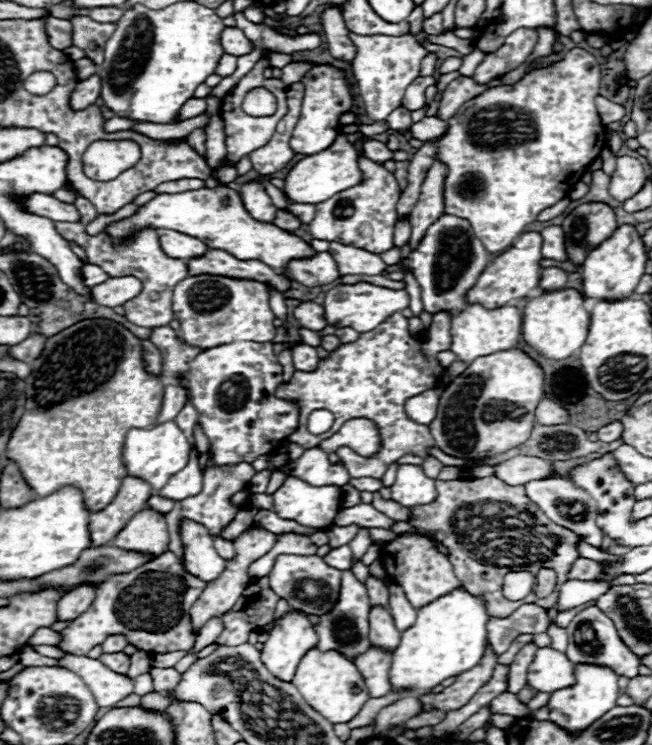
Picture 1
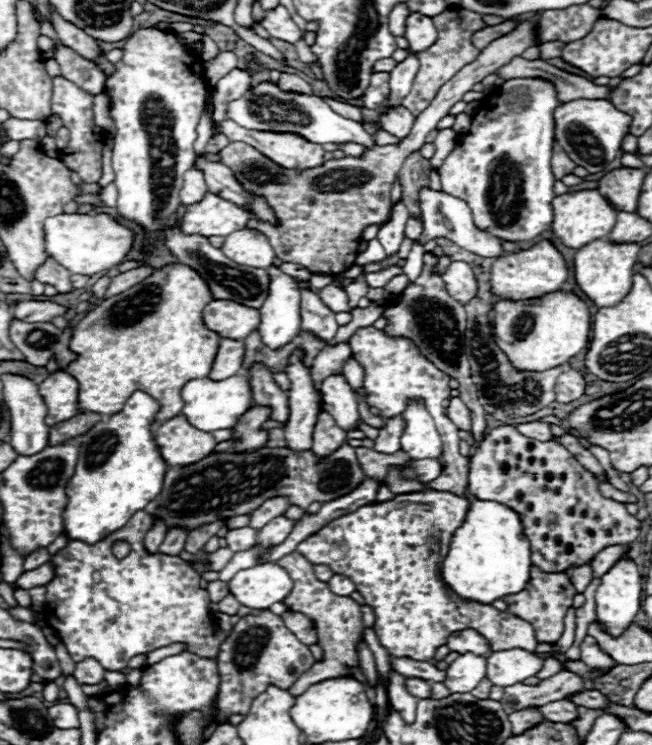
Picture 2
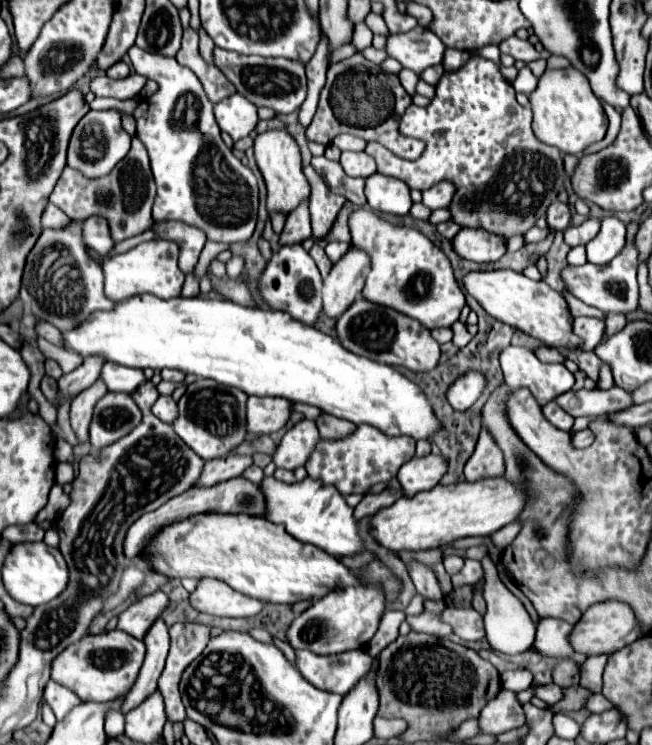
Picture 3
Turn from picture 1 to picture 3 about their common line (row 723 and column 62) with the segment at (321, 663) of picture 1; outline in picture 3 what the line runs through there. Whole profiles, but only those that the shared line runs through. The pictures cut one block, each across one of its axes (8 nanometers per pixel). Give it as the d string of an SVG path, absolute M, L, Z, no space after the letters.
M152 294L132 296L116 302L112 310L92 312L76 328L62 332L62 344L66 350L80 354L82 358L100 356L106 362L116 362L130 368L172 368L184 374L200 378L212 378L220 384L228 384L254 396L278 396L290 402L312 404L322 412L336 418L350 420L354 424L370 424L386 436L410 436L414 440L430 440L442 430L442 422L434 416L434 408L416 382L400 374L396 368L356 356L342 348L332 336L302 324L288 316L288 312L270 308L244 308L230 300L218 298L170 298L162 300Z

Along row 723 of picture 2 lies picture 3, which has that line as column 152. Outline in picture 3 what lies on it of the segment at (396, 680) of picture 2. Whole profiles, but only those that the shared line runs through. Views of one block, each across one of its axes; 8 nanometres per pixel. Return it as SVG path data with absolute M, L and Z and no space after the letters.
M160 396L156 400L156 404L152 406L152 414L158 416L162 422L172 424L174 418L178 416L178 408L176 408L176 402L172 400L172 396Z

